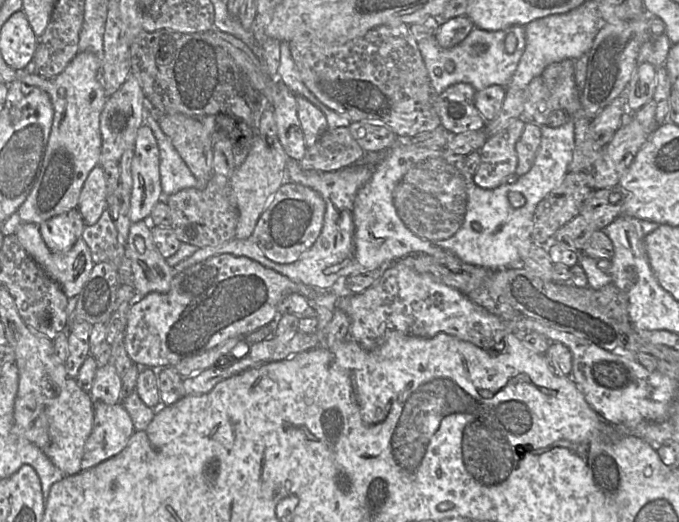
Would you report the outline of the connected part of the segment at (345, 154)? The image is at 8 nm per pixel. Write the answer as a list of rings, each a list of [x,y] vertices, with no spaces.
[[[347,127],[328,128],[298,164],[303,170],[334,172],[359,163],[365,154]]]

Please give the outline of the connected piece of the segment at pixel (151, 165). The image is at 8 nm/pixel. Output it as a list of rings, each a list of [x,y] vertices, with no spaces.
[[[147,125],[139,128],[133,152],[129,218],[134,223],[147,220],[153,207],[164,198],[160,179],[159,147]]]

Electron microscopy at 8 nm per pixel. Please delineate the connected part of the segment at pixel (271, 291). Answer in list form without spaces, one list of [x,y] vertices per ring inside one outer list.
[[[230,254],[212,256],[177,272],[167,293],[152,292],[134,299],[127,317],[125,348],[135,364],[153,368],[157,372],[186,358],[203,354],[230,339],[245,337],[252,331],[273,324],[279,316],[278,304],[285,296],[296,293],[312,299],[318,291],[297,284],[245,257]]]

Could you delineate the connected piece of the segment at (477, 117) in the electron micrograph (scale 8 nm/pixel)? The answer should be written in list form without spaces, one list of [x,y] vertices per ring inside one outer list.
[[[460,82],[435,94],[434,109],[450,135],[485,129],[488,122],[475,105],[476,93],[471,84]]]

